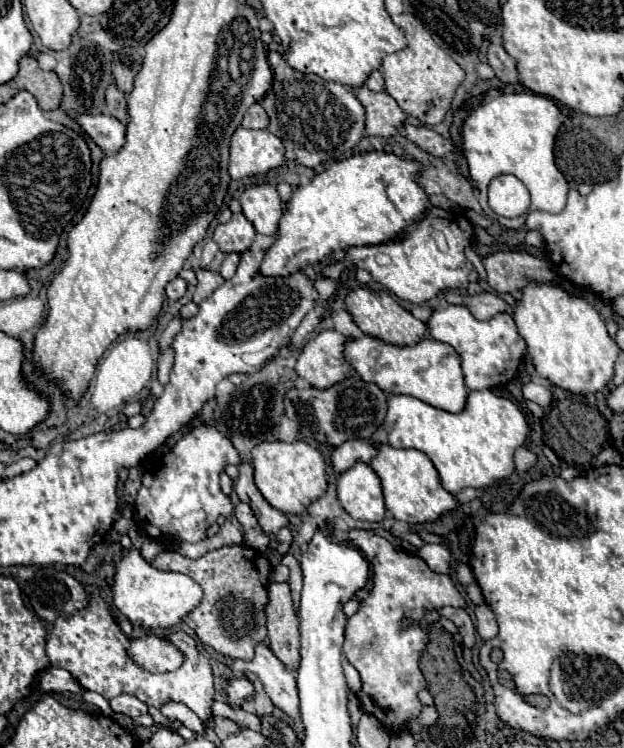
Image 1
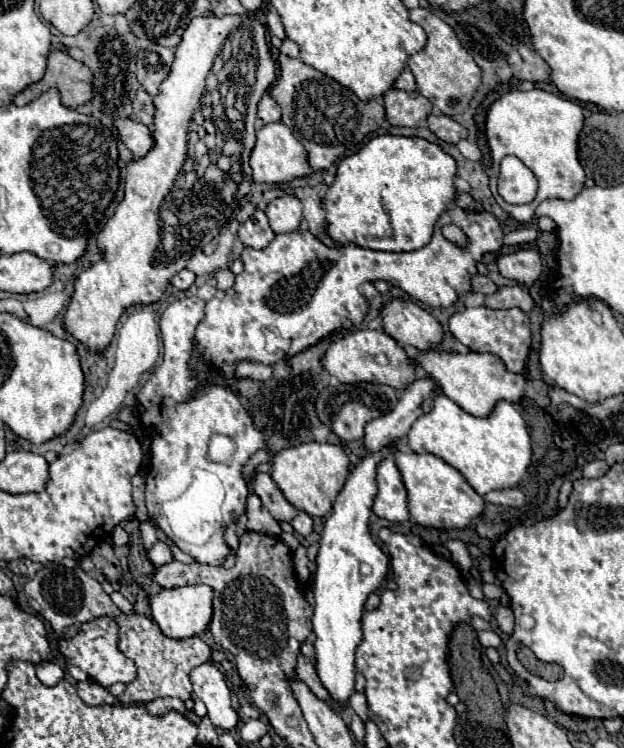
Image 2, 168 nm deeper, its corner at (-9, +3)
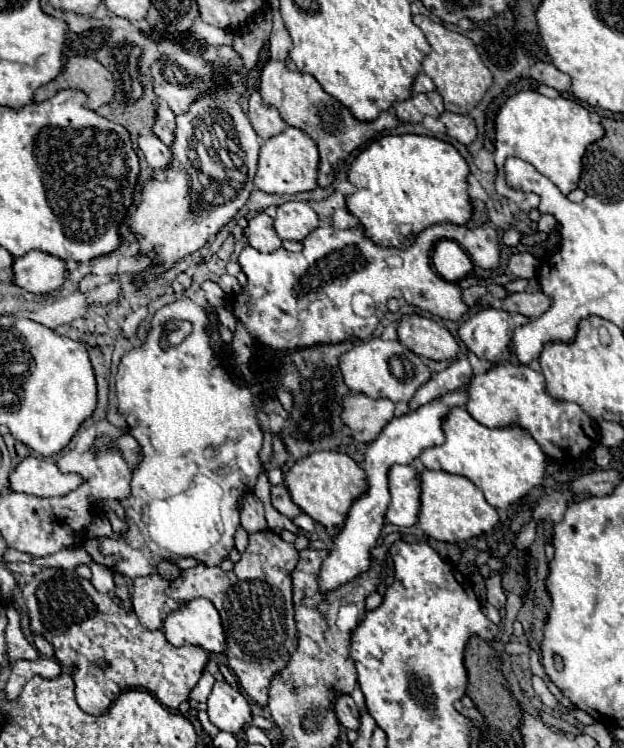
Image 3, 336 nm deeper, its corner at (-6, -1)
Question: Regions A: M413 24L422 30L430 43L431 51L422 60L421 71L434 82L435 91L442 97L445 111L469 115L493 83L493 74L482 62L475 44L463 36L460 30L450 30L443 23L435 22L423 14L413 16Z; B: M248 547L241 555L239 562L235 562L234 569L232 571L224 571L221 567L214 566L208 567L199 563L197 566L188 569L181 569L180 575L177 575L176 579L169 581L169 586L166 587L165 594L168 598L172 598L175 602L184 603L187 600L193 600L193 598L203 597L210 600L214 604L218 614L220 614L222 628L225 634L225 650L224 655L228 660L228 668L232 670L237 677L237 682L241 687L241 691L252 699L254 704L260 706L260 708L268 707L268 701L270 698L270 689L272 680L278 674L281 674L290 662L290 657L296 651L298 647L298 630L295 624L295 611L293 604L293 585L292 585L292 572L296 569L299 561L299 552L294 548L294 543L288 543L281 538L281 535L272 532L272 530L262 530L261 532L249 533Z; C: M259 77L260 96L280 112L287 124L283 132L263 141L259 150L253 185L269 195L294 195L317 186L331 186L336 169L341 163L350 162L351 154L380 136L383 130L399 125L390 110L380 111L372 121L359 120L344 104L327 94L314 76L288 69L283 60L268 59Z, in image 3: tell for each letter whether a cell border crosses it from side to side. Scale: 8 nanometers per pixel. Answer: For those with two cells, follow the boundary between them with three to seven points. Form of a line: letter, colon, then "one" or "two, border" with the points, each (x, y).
A: one
B: one
C: two, border (287, 125), (289, 124), (303, 131), (315, 143), (318, 152), (317, 185)

